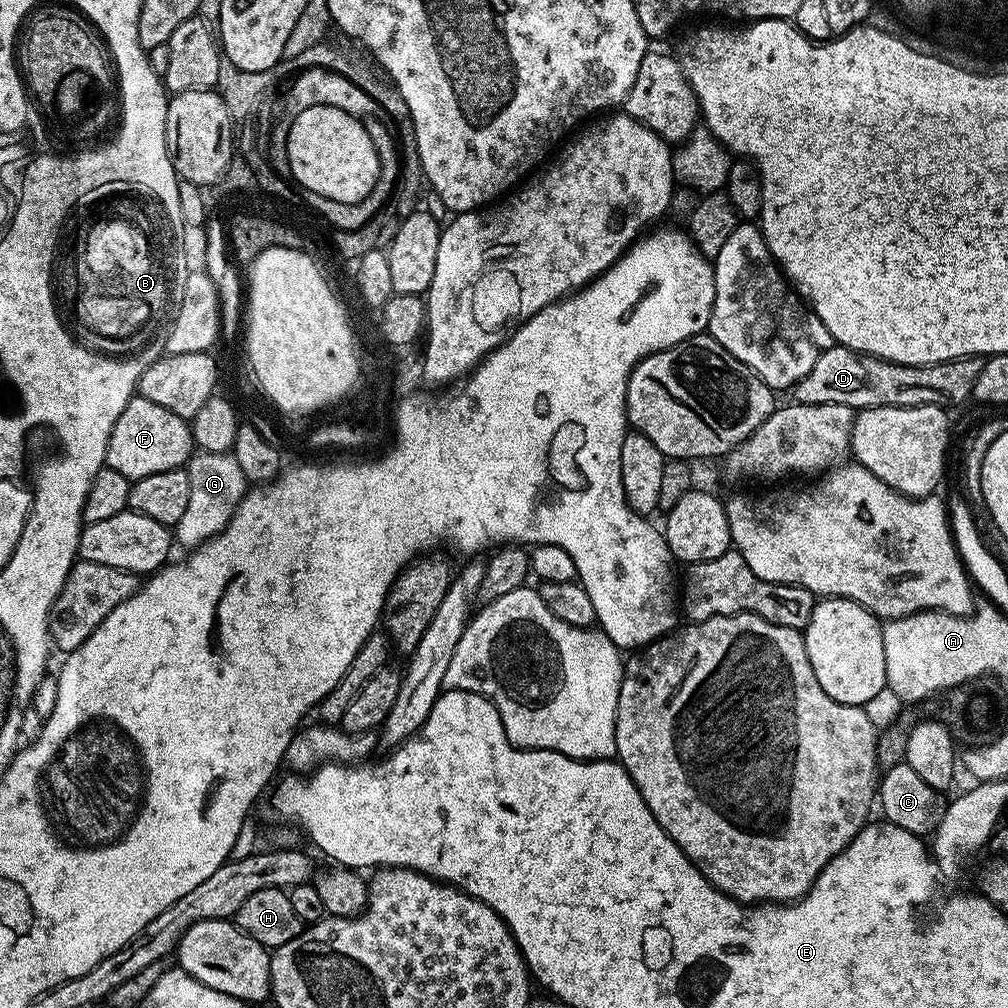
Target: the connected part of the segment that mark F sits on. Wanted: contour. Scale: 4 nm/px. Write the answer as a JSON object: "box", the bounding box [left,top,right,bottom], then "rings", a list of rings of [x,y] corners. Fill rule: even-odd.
{"box":[104,394,193,481],"rings":[[[137,394],[126,406],[126,410],[118,414],[110,430],[104,462],[107,467],[118,470],[118,474],[133,481],[146,478],[146,474],[162,474],[162,470],[185,467],[193,452],[189,421],[166,410],[166,406],[158,406],[158,402],[150,402]]]}

